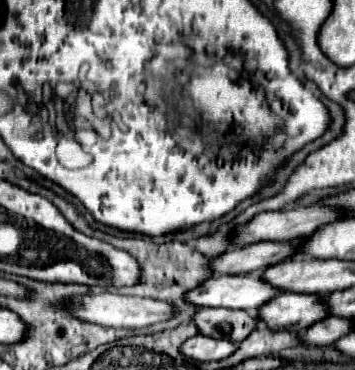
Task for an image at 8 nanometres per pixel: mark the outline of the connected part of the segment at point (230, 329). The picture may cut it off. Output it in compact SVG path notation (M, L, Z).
M201 308L201 312L195 316L195 326L201 334L225 336L233 342L245 340L251 332L257 330L259 322L261 320L257 314L231 308Z

